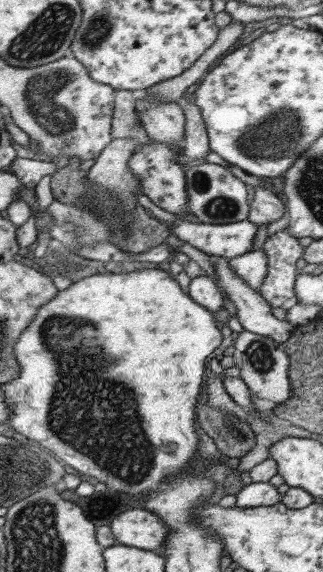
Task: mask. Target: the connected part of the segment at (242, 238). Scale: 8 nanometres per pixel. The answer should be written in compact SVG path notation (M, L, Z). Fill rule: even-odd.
M247 219L216 225L175 221L171 234L211 257L231 259L251 250L257 225Z

